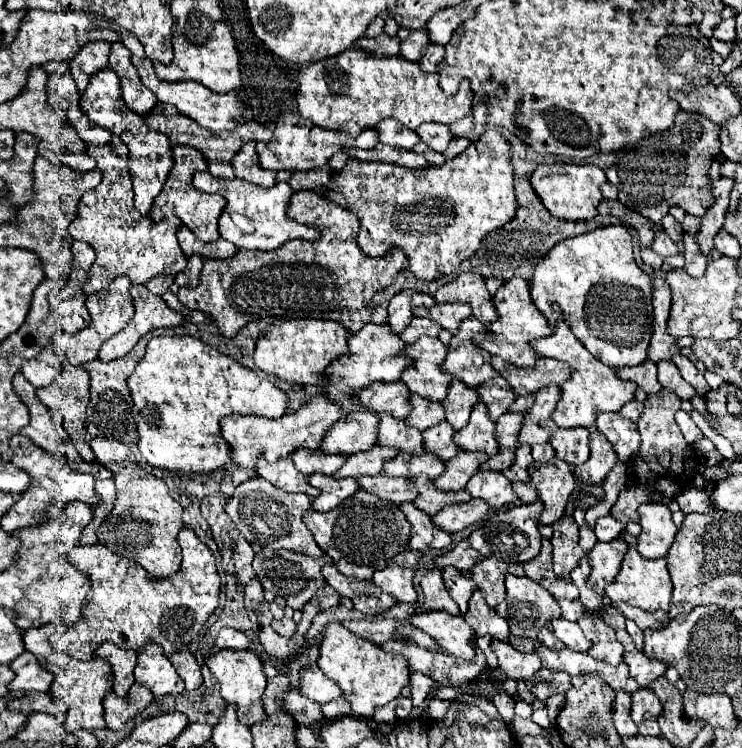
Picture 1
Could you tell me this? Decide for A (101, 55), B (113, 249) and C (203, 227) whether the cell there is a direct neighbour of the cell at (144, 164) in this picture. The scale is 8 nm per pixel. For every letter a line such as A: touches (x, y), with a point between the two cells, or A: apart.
A: touches (91, 77)
B: touches (133, 192)
C: touches (171, 167)

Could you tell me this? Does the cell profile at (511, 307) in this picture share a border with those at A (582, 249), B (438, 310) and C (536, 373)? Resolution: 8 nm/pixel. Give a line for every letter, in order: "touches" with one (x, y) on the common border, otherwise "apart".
A: touches (535, 303)
B: apart
C: touches (516, 365)

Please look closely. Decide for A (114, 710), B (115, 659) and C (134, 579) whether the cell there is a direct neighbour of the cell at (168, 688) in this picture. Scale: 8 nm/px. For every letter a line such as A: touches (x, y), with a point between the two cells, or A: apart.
A: touches (146, 687)
B: touches (134, 668)
C: touches (157, 644)

